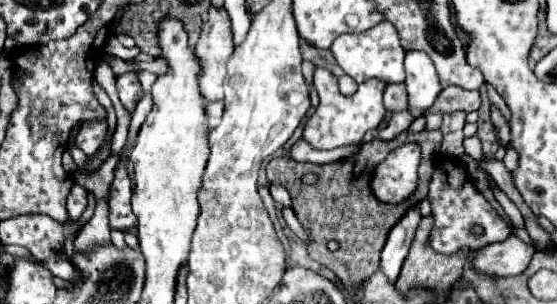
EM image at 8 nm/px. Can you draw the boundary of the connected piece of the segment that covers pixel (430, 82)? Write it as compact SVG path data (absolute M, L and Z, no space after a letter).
M415 49L407 51L405 55L405 73L409 111L413 113L413 117L419 117L427 107L433 105L435 97L441 91L441 83L437 81L437 71L433 69L433 61L429 61L429 55Z

